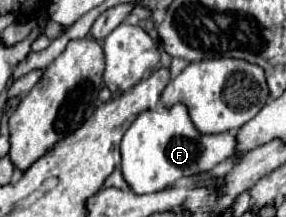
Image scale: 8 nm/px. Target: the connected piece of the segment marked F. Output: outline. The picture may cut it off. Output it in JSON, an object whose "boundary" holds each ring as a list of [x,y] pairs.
{"boundary":[[[183,103],[163,111],[143,111],[127,129],[121,141],[121,171],[131,191],[145,195],[163,191],[179,177],[213,169],[217,163],[231,159],[235,153],[235,131],[219,135],[203,135],[195,129]]]}

